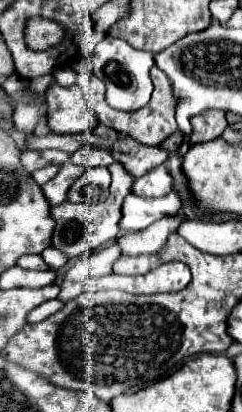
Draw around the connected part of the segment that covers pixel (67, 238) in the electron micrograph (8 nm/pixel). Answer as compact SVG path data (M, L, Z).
M114 160L114 164L110 164L111 184L110 198L104 204L74 204L68 202L66 204L58 204L52 206L50 214L56 220L56 228L52 234L52 244L62 250L68 258L76 258L76 256L84 256L104 244L108 244L110 240L114 240L120 232L118 224L122 218L122 200L126 198L126 194L132 194L132 182L134 178L130 176L130 172L126 172L126 168L122 168L122 164L118 164L118 160Z

